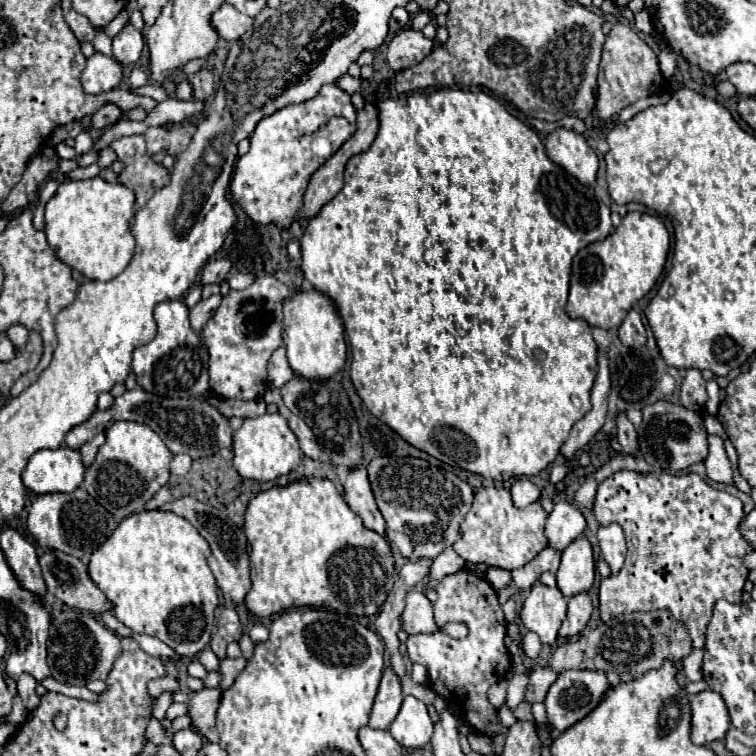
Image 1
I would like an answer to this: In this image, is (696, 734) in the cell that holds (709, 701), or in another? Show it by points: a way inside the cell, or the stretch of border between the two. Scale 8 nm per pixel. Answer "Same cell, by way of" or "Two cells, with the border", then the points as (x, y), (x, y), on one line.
Same cell, by way of (700, 723)

